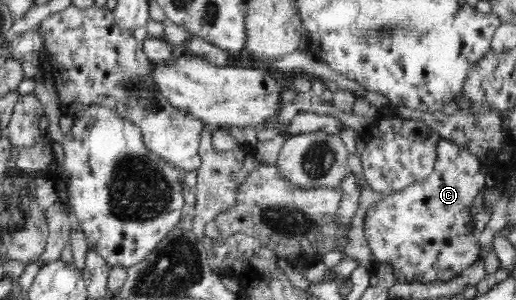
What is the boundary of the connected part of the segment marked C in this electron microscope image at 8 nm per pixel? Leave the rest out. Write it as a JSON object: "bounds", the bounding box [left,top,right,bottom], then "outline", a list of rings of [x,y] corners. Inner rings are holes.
{"bounds":[364,138,489,284],"outline":[[[442,138],[436,150],[438,157],[434,170],[427,178],[417,180],[415,184],[399,192],[384,195],[378,203],[368,209],[364,218],[365,240],[371,249],[371,258],[376,262],[376,267],[389,265],[389,269],[393,269],[396,282],[403,284],[453,280],[457,274],[461,274],[476,260],[480,260],[483,254],[480,238],[473,233],[470,206],[474,204],[474,198],[481,192],[481,188],[488,185],[489,179],[481,171],[479,159],[467,149]]]}

